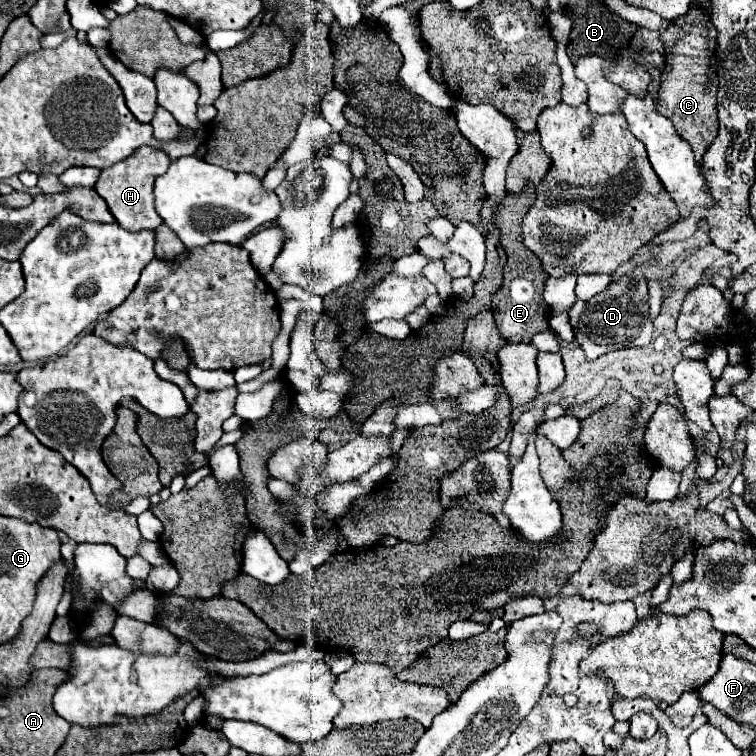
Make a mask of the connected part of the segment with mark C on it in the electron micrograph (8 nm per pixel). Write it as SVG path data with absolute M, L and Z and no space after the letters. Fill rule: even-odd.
M692 5L684 17L678 17L678 23L672 23L662 35L664 43L664 71L658 95L658 111L666 115L676 131L692 145L696 161L702 163L702 155L708 149L710 141L716 137L716 87L718 77L714 63L708 63L708 51L716 43L716 27L710 21L706 7Z

